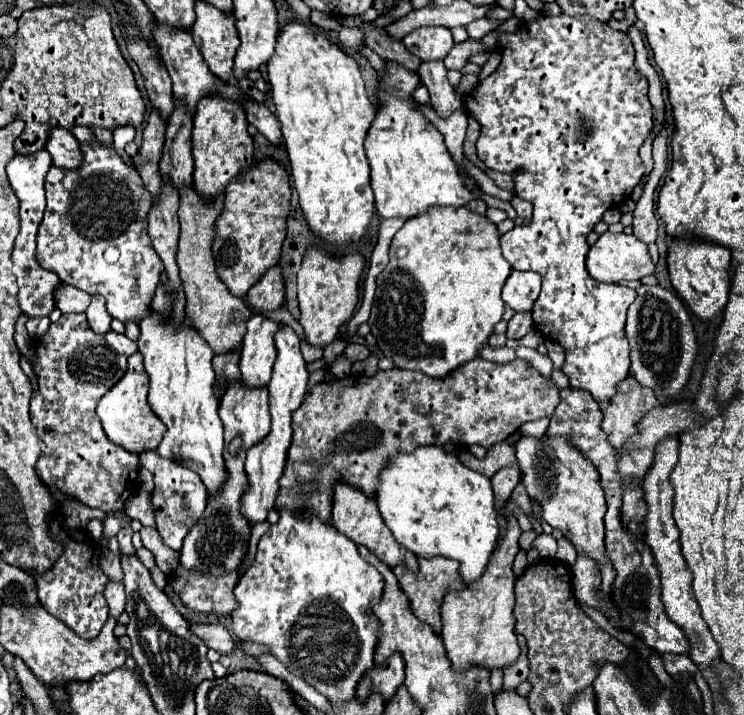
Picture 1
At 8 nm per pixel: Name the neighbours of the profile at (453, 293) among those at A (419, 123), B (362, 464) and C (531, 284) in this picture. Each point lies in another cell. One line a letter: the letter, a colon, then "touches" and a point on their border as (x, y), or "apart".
A: touches (435, 205)
B: touches (431, 375)
C: touches (502, 288)

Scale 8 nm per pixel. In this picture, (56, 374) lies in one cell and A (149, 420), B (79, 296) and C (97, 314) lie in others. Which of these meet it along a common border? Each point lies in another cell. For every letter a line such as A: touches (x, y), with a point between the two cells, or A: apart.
A: touches (99, 417)
B: touches (73, 312)
C: touches (92, 328)

